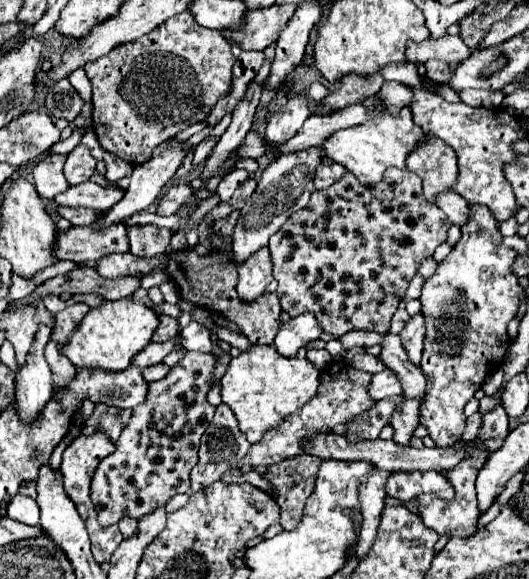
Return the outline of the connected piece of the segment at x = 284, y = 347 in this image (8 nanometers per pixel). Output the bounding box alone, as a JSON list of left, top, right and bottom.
[274,314,322,356]

